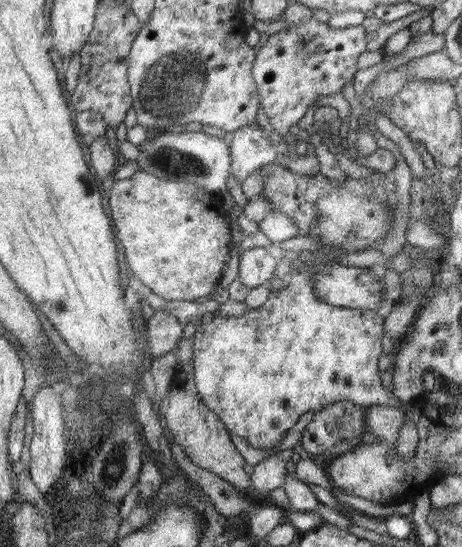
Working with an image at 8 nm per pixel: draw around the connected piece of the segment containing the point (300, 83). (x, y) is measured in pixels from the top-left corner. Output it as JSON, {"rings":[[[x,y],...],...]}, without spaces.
{"rings":[[[312,18],[306,22],[303,22],[302,24],[288,25],[288,27],[290,27],[288,31],[285,31],[284,28],[280,32],[272,34],[264,46],[259,45],[258,43],[258,46],[255,48],[255,50],[258,50],[258,53],[255,53],[255,59],[252,67],[252,80],[254,80],[254,84],[257,86],[259,101],[261,102],[262,106],[264,106],[264,112],[267,114],[270,124],[272,124],[272,126],[278,130],[282,136],[289,132],[288,130],[290,130],[290,126],[292,126],[292,124],[298,123],[304,114],[308,112],[309,106],[314,105],[317,108],[320,107],[316,103],[318,102],[319,96],[332,96],[332,94],[339,93],[341,92],[342,88],[344,88],[344,85],[354,80],[354,76],[357,71],[356,62],[358,60],[358,56],[367,50],[367,40],[365,36],[366,32],[362,25],[350,28],[330,28],[327,23],[322,23],[315,18]]]}

